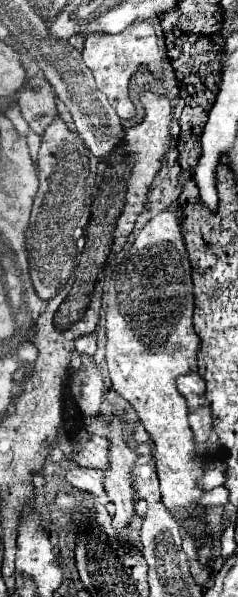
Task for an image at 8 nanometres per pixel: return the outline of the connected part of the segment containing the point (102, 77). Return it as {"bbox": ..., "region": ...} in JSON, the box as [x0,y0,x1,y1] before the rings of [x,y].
{"bbox":[82,23,162,119],"region":[[[134,23],[124,33],[118,33],[118,35],[100,35],[100,33],[88,35],[84,41],[82,59],[86,67],[92,69],[98,89],[108,97],[110,105],[116,109],[116,113],[122,119],[130,119],[136,115],[134,105],[128,97],[128,83],[130,83],[130,77],[136,73],[136,69],[142,65],[148,65],[154,71],[154,75],[162,79],[162,73],[160,73],[162,53],[158,47],[156,31],[150,23]]]}

